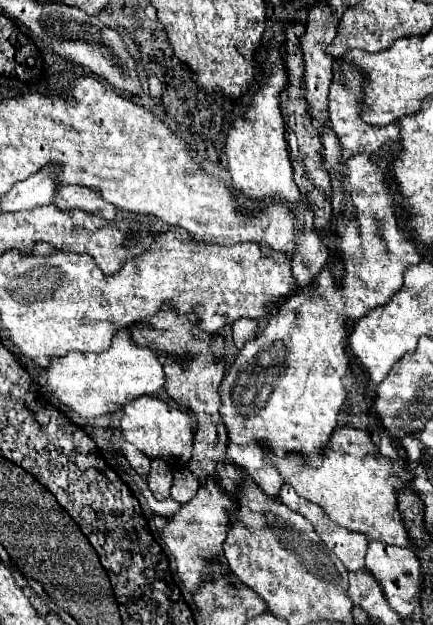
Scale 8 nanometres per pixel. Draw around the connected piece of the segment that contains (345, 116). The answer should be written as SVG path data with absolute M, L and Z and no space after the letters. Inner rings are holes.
M347 62L341 64L341 70L335 74L331 90L329 90L329 116L331 116L331 128L337 132L337 138L343 146L343 150L351 154L367 152L367 154L377 154L381 146L387 142L397 142L399 138L399 124L393 122L389 126L371 126L361 120L361 102L363 102L363 90L361 90L361 80L363 76L357 74L355 66L349 66Z

